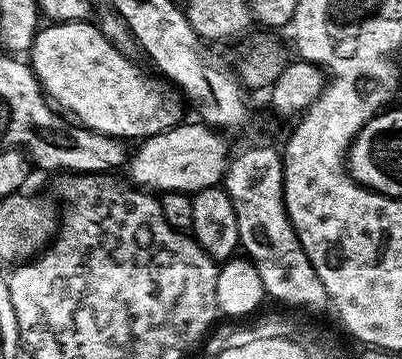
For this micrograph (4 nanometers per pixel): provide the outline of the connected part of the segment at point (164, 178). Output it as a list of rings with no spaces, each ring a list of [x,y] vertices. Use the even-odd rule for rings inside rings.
[[[178,123],[172,129],[144,138],[127,161],[128,180],[146,191],[190,195],[222,184],[227,164],[225,141],[218,130],[204,124]]]

